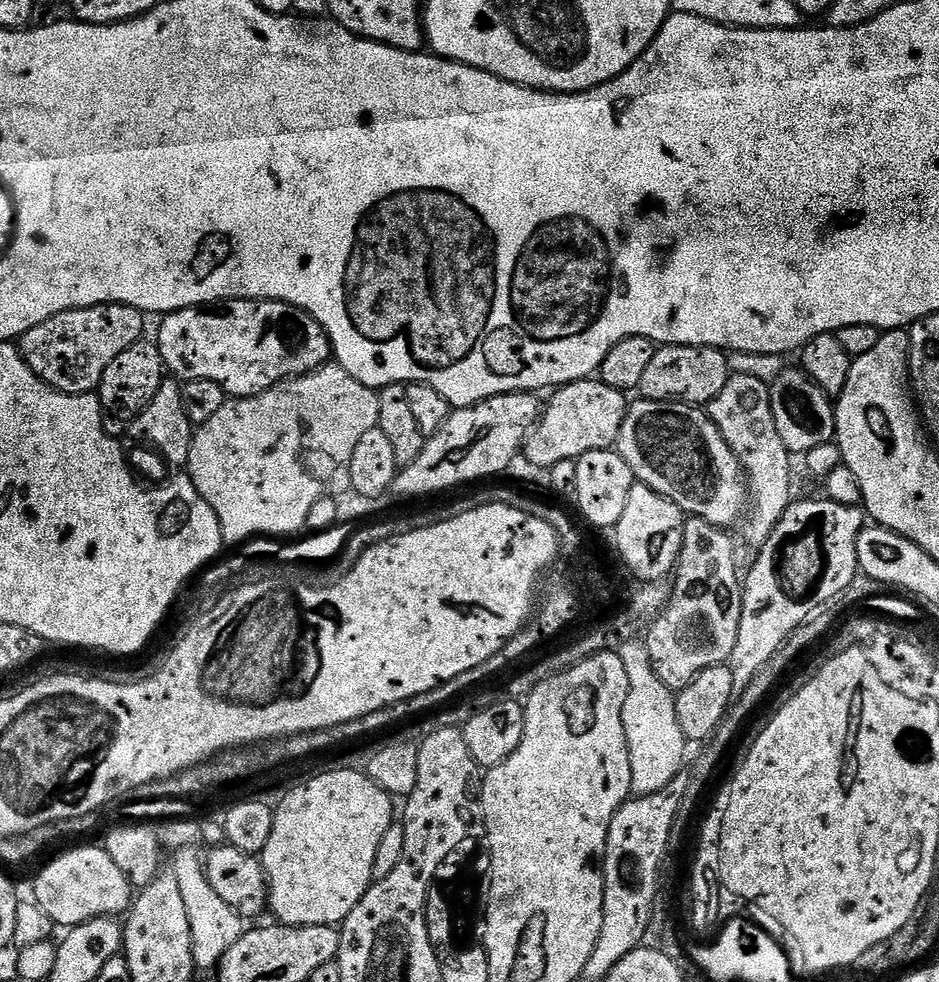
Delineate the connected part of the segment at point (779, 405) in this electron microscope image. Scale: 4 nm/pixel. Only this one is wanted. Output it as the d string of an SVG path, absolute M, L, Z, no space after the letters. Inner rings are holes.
M785 367L770 384L770 402L774 410L774 426L792 454L814 450L814 446L831 444L836 439L836 409L833 397L828 396L799 367Z

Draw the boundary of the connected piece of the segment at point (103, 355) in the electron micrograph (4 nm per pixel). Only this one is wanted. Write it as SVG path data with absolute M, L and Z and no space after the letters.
M96 304L93 308L75 308L54 314L54 318L31 328L20 337L18 347L21 356L39 380L67 396L86 396L99 389L102 374L106 374L106 366L110 366L110 362L114 362L122 350L134 346L145 335L144 320L145 313L125 304Z

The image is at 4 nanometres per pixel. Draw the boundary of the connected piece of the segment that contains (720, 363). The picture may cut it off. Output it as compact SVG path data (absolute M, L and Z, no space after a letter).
M666 344L657 347L654 359L644 371L638 392L646 400L707 406L711 400L718 398L718 394L722 394L722 386L726 386L729 375L728 356L721 349Z

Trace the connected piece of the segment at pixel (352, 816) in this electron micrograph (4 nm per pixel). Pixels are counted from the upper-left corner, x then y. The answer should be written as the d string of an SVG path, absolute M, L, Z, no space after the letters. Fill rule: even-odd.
M336 768L333 772L324 772L321 776L316 776L313 780L308 780L305 784L300 784L297 788L292 788L284 796L284 801L275 805L274 830L270 830L270 842L266 842L263 852L259 853L258 859L264 866L264 878L266 881L266 895L268 897L268 908L273 912L275 919L279 923L287 924L289 928L301 928L302 926L326 926L331 924L339 926L358 906L358 902L366 894L368 887L373 884L372 871L374 870L374 858L378 855L378 845L382 842L382 837L386 835L386 830L394 822L392 816L393 797L382 791L376 783L368 776L367 771L355 772L352 768Z

